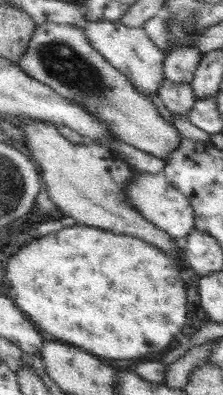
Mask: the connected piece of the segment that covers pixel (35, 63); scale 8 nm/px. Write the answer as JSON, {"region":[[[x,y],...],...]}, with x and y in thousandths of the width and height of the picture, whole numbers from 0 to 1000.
{"region":[[[283,58],[166,63],[157,94],[139,99],[112,144],[94,144],[94,154],[76,159],[139,195],[247,220],[265,241],[345,256],[354,266],[480,301],[507,332],[561,362],[605,367],[713,403],[740,403],[749,413],[767,392],[785,392],[785,382],[821,372],[830,352],[812,347],[812,337],[722,291],[695,261],[623,225],[623,215],[570,185],[552,185],[489,149],[444,139],[372,73]]]}

